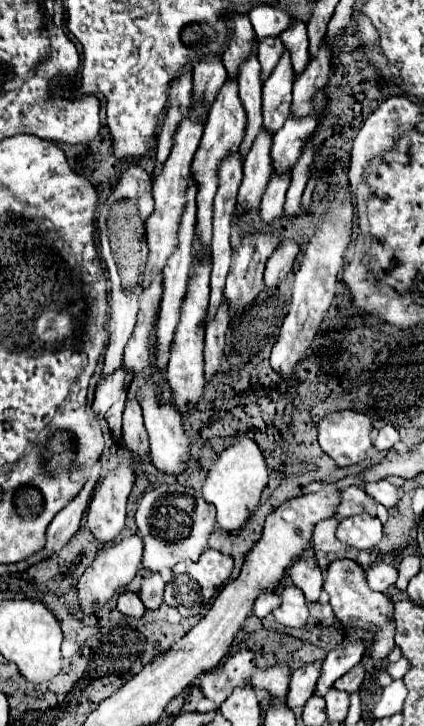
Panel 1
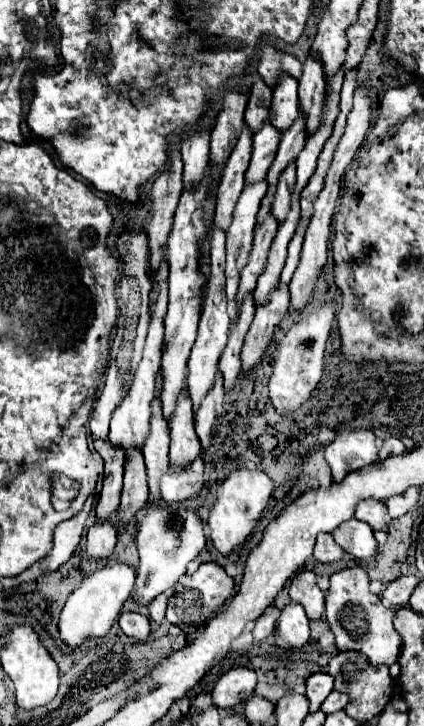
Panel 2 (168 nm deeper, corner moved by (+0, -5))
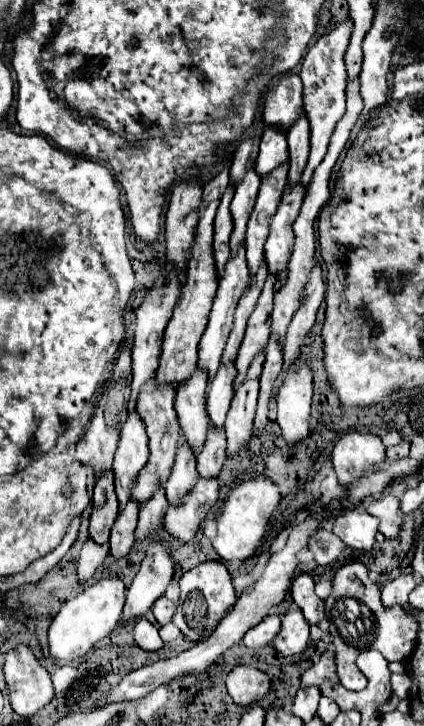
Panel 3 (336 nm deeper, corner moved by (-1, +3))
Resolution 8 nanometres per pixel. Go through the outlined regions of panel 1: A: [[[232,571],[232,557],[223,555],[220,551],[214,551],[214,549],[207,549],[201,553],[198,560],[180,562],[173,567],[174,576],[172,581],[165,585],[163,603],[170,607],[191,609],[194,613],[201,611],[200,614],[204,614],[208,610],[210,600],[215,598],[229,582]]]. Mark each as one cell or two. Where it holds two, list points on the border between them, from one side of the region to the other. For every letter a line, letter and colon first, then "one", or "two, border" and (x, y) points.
A: one

